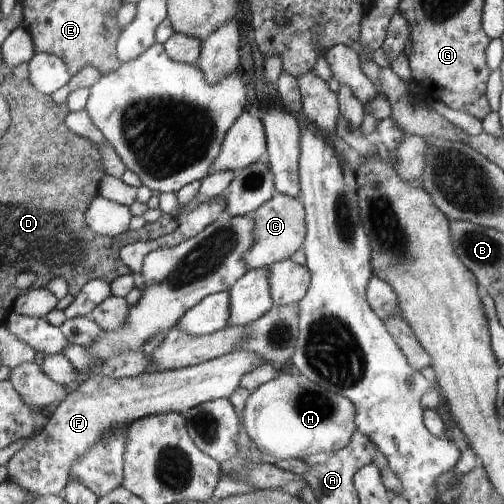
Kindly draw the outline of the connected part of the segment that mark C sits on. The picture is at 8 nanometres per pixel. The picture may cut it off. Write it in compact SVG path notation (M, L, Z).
M275 194L258 210L247 214L254 220L254 244L244 254L244 264L251 269L267 268L276 262L290 259L292 255L303 248L306 236L305 208L301 200L284 194Z

